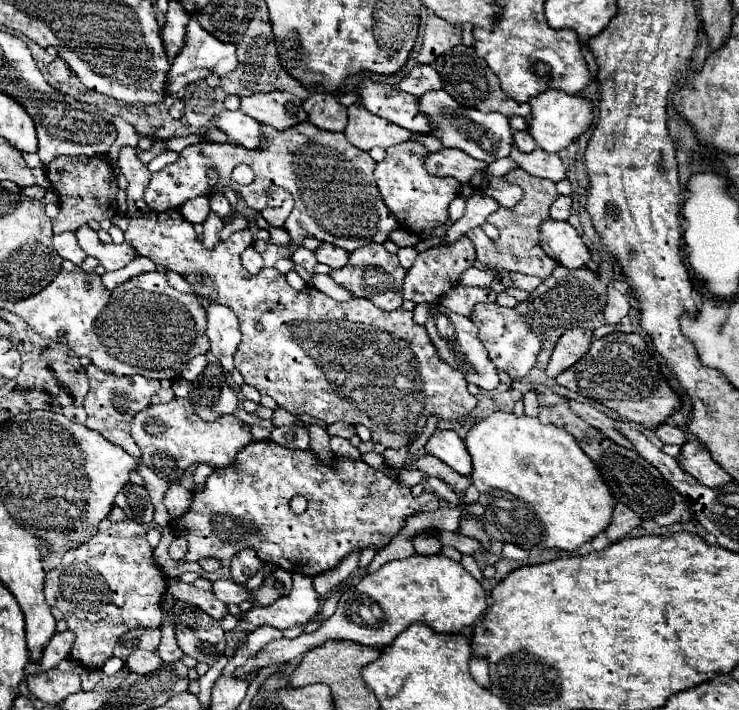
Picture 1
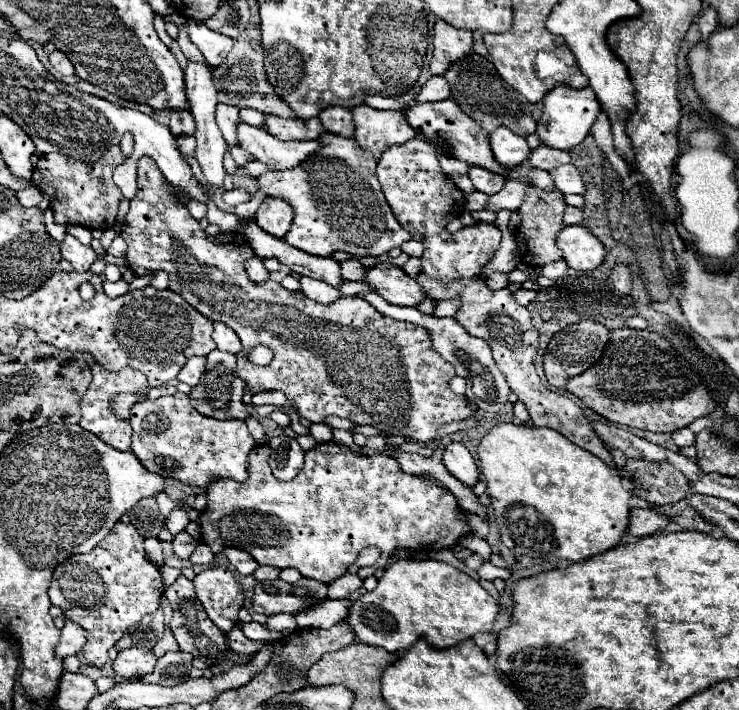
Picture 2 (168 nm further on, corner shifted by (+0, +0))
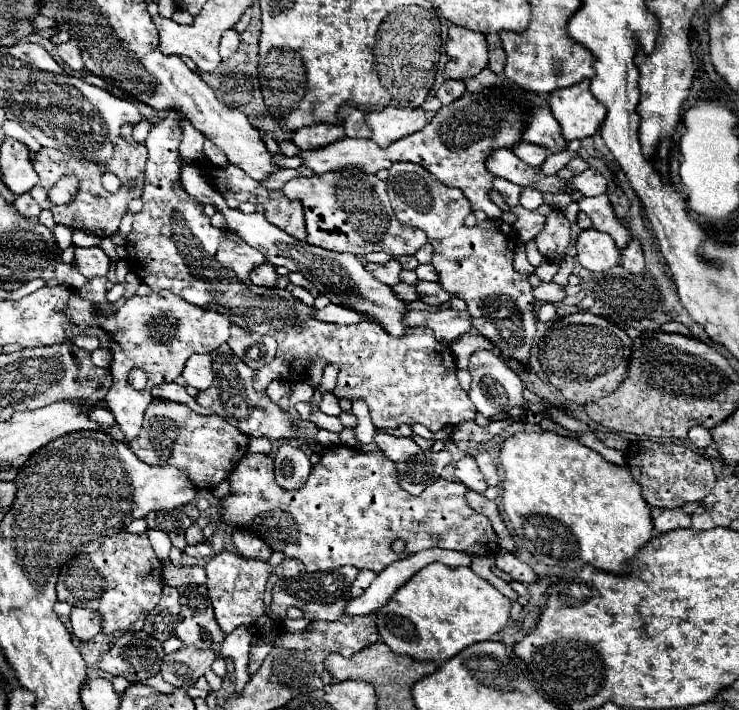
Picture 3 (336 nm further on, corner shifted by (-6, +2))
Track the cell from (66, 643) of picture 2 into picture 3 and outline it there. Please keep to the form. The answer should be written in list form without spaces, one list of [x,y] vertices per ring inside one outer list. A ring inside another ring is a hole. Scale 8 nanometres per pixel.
[[[73,608],[71,624],[73,624],[73,634],[79,640],[91,640],[95,634],[101,632],[101,614],[85,608]]]

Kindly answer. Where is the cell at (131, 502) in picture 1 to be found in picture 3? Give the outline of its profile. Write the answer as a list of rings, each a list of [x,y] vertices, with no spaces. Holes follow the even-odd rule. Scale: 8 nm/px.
[[[171,510],[171,512],[151,512],[147,518],[149,528],[155,530],[163,530],[169,538],[171,543],[176,548],[184,551],[187,542],[185,540],[185,530],[193,524],[189,516],[183,514],[183,524],[181,524],[181,510]]]

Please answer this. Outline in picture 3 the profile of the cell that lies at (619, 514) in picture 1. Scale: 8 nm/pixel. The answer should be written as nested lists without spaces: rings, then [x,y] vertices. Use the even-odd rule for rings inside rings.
[[[653,508],[651,516],[653,516],[655,530],[661,534],[677,530],[677,528],[689,528],[689,524],[691,524],[691,514],[685,512],[683,508],[673,508],[673,510]]]

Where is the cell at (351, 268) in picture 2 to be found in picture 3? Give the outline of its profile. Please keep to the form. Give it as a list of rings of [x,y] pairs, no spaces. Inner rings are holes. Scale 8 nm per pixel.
[[[389,260],[387,264],[365,264],[369,270],[373,270],[373,276],[377,276],[377,280],[395,286],[401,282],[399,274],[401,274],[401,264],[397,260]]]

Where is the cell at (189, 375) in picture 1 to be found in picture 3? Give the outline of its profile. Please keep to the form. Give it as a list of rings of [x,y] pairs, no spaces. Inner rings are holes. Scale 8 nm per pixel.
[[[193,354],[183,370],[183,378],[189,386],[197,390],[207,390],[213,382],[213,370],[211,370],[211,356],[205,354]]]

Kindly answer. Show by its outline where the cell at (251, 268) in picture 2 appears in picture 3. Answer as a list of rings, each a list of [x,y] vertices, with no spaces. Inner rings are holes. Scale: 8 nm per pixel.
[[[263,264],[263,266],[255,268],[249,278],[251,278],[251,282],[255,286],[267,286],[267,288],[271,288],[271,286],[275,286],[275,280],[279,276],[277,276],[277,272],[275,272],[275,268],[271,264]]]

